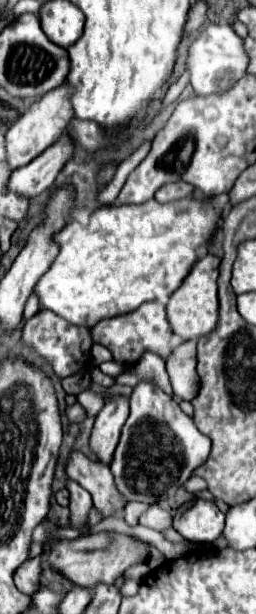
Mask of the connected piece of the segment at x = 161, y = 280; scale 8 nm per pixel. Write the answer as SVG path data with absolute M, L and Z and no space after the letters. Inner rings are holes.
M216 195L210 201L182 199L176 203L158 203L154 199L142 205L108 205L90 215L86 225L66 223L56 235L54 243L60 247L50 269L40 277L34 295L40 305L72 325L94 325L102 319L134 311L146 301L170 297L196 261L196 247L204 245L218 223L220 213L228 205L228 195Z

